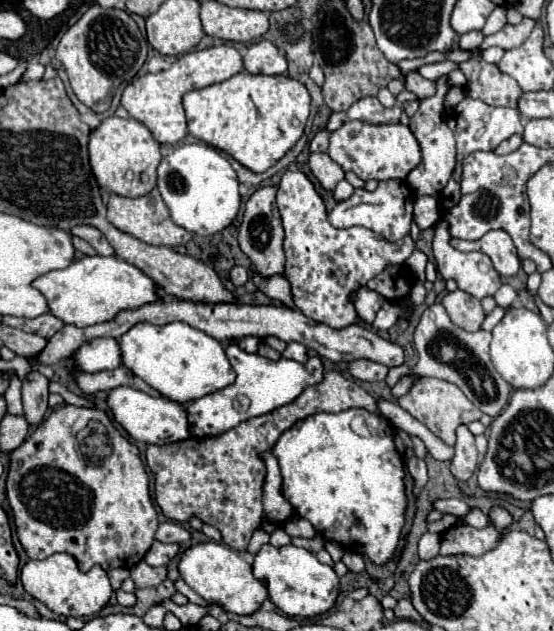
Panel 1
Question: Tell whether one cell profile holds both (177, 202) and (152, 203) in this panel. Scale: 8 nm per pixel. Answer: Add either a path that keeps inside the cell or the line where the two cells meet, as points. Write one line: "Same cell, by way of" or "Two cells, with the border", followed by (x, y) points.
Two cells, with the border (157, 188), (164, 203), (166, 203), (170, 210), (172, 221), (176, 225), (191, 231), (194, 235)

